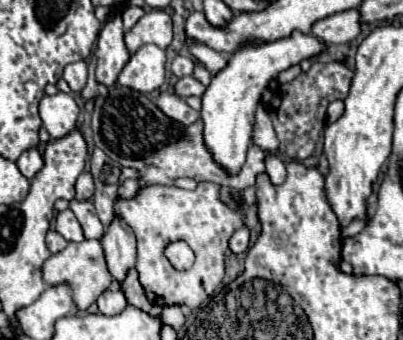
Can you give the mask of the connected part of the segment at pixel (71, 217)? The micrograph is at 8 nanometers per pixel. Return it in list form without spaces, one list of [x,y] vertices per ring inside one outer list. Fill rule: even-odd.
[[[64,209],[64,211],[58,213],[58,217],[56,217],[56,231],[58,231],[66,241],[80,243],[80,241],[84,239],[82,227],[80,227],[76,215],[74,215],[70,209]]]

